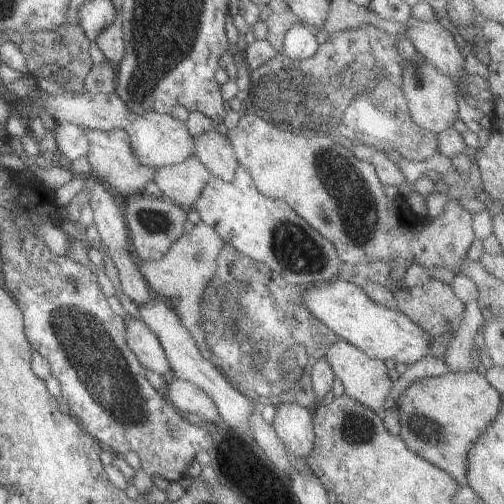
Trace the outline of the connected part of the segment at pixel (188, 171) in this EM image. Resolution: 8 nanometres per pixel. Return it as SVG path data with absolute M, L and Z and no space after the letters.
M187 156L181 164L157 168L153 182L163 198L189 210L209 178L213 178L213 174L195 156Z

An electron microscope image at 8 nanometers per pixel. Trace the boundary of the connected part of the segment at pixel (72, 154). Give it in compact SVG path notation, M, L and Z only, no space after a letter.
M55 124L51 136L55 138L57 152L65 158L65 162L83 158L87 154L89 140L87 136L83 136L83 128L73 124Z

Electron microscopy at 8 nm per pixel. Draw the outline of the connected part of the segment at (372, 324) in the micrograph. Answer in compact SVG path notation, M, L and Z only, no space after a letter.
M333 280L329 284L313 284L311 290L305 292L305 308L321 320L331 332L339 336L339 340L345 340L353 346L357 346L361 352L365 352L373 360L395 360L403 364L415 364L423 360L427 354L431 354L433 340L425 330L419 328L417 322L409 320L403 312L385 308L365 296L365 292L343 280Z

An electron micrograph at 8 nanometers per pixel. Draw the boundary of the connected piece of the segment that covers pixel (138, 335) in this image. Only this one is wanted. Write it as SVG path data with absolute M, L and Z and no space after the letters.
M131 318L125 322L125 340L127 348L135 354L135 358L145 370L157 372L161 376L171 370L157 336L141 320Z

